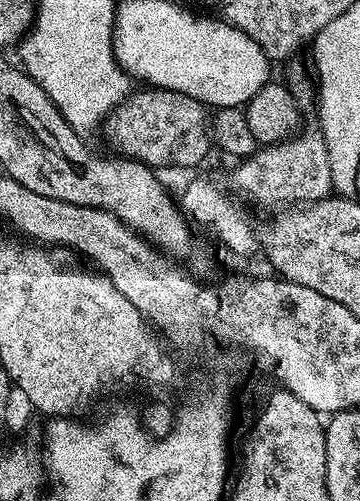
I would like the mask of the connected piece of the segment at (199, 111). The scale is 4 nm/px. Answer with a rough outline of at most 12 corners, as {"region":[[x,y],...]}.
{"region":[[137,90],[102,125],[123,158],[194,167],[212,150],[204,104]]}

